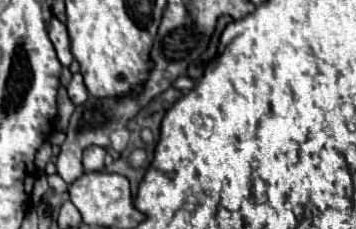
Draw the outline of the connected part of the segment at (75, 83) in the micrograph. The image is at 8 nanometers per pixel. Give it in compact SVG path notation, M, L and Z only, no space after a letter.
M73 74L73 80L71 80L71 84L69 84L67 92L69 92L69 98L71 98L71 102L73 102L75 106L83 104L83 102L89 98L89 94L87 94L87 88L85 88L85 84L83 84L83 76L81 76L81 74Z

